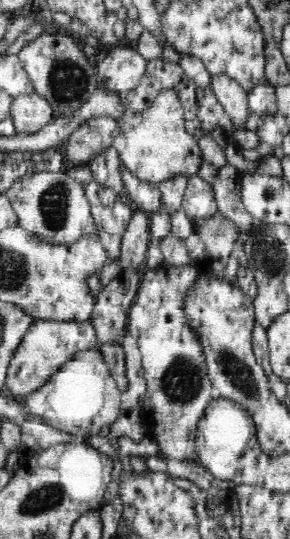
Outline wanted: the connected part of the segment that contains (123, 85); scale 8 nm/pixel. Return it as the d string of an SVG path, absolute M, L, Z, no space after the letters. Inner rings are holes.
M124 43L101 53L96 63L100 85L112 93L125 95L142 80L148 61L134 47Z

